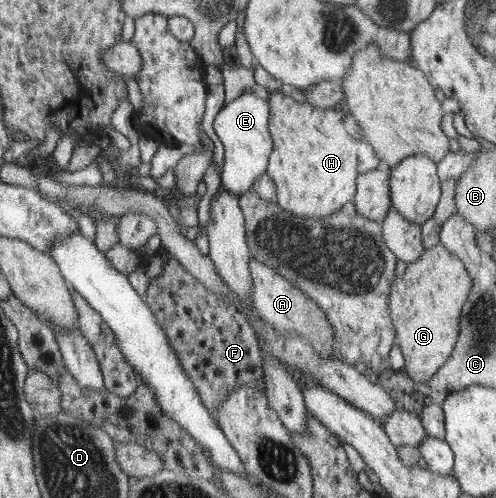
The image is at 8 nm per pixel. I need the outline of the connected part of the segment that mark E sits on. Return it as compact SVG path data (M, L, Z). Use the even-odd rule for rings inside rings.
M246 92L224 105L216 115L214 131L224 145L224 165L221 173L223 187L234 195L245 194L255 185L256 179L267 171L274 143L268 125L271 107L258 95Z

